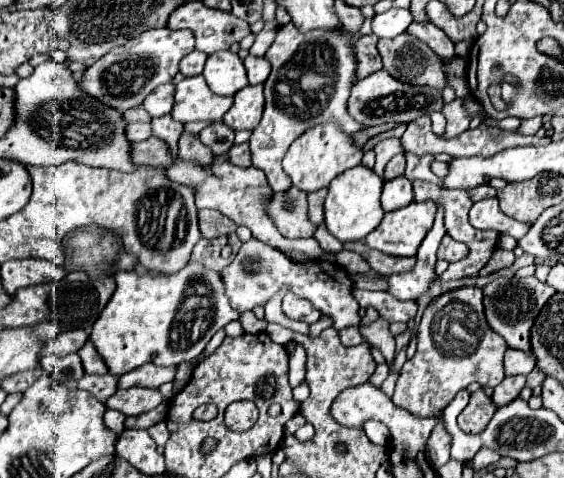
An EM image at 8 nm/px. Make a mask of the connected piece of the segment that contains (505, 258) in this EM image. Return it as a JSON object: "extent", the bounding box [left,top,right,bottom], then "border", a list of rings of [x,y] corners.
{"extent":[481,249,515,275],"border":[[[495,249],[493,251],[493,257],[487,261],[487,265],[481,269],[481,275],[489,275],[497,269],[503,269],[503,267],[509,267],[511,263],[515,261],[515,255],[513,251],[505,251],[505,249]]]}

